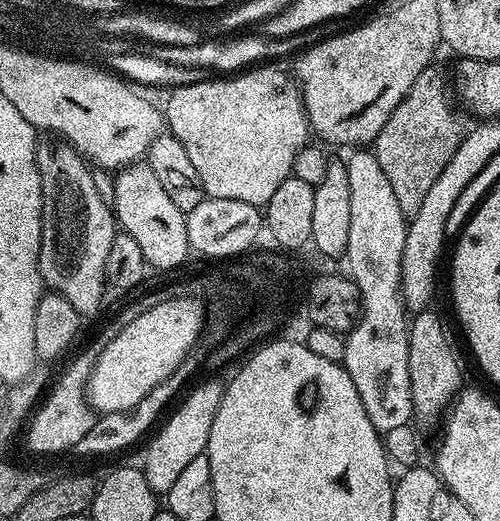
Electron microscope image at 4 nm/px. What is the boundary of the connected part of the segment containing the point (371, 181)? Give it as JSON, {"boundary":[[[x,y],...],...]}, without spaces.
{"boundary":[[[356,149],[346,159],[348,180],[350,181],[350,241],[346,252],[347,270],[350,278],[356,282],[360,290],[360,318],[355,327],[347,332],[344,341],[344,362],[342,364],[350,373],[350,381],[354,381],[354,389],[358,389],[358,397],[362,397],[362,406],[370,416],[370,425],[381,433],[398,426],[406,426],[413,418],[412,394],[410,393],[410,349],[408,348],[409,312],[404,305],[402,280],[404,266],[402,257],[406,249],[409,220],[402,213],[402,205],[398,205],[398,197],[394,197],[394,189],[386,173],[382,173],[382,165],[378,165],[378,157],[368,149]]]}

